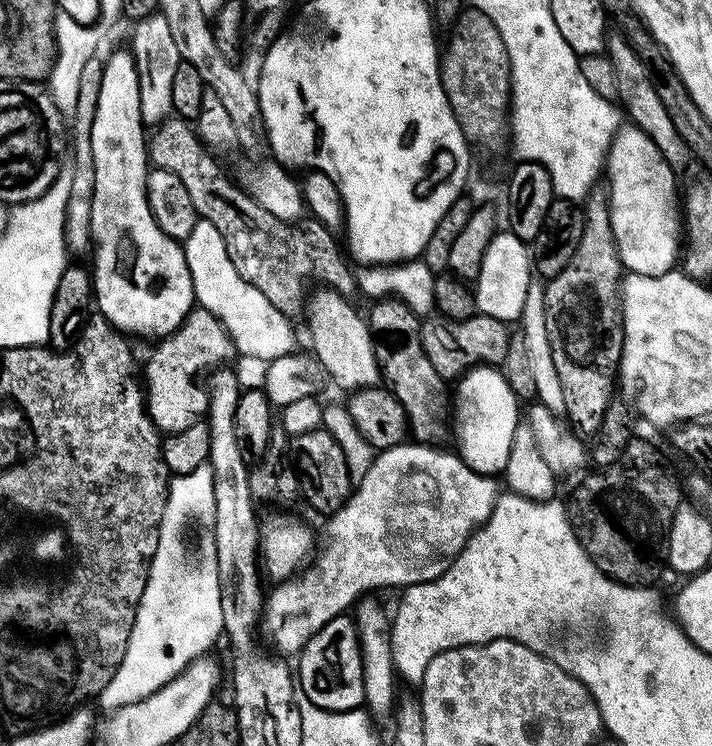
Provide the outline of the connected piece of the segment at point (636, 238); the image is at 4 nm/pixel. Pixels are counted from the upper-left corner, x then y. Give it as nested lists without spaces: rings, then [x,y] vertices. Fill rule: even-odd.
[[[632,130],[628,140],[617,139],[614,144],[616,157],[608,164],[608,184],[612,187],[612,204],[610,200],[610,215],[612,217],[612,237],[616,240],[616,255],[620,257],[620,263],[631,275],[634,276],[661,276],[673,271],[677,267],[682,256],[682,204],[676,200],[676,176],[677,173],[670,167],[660,155],[658,146],[655,145],[651,137],[639,130]]]

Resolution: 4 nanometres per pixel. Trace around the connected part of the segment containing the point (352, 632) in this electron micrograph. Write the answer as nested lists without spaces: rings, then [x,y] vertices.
[[[347,615],[335,616],[299,653],[298,688],[307,703],[325,712],[351,712],[365,703],[364,659],[360,653],[360,633]]]

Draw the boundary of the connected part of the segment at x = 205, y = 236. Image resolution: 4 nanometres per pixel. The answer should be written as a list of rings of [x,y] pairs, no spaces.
[[[197,219],[192,233],[186,240],[188,269],[192,275],[192,285],[196,291],[196,304],[213,312],[227,330],[235,351],[244,356],[253,356],[263,362],[289,355],[292,348],[292,328],[289,317],[279,312],[262,291],[250,286],[238,274],[234,262],[228,257],[228,247],[222,234],[208,220]]]

